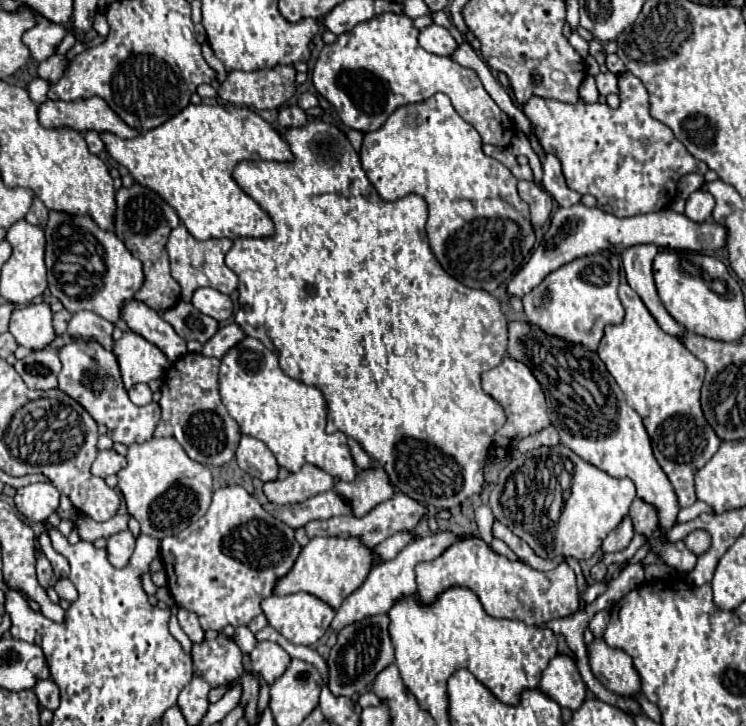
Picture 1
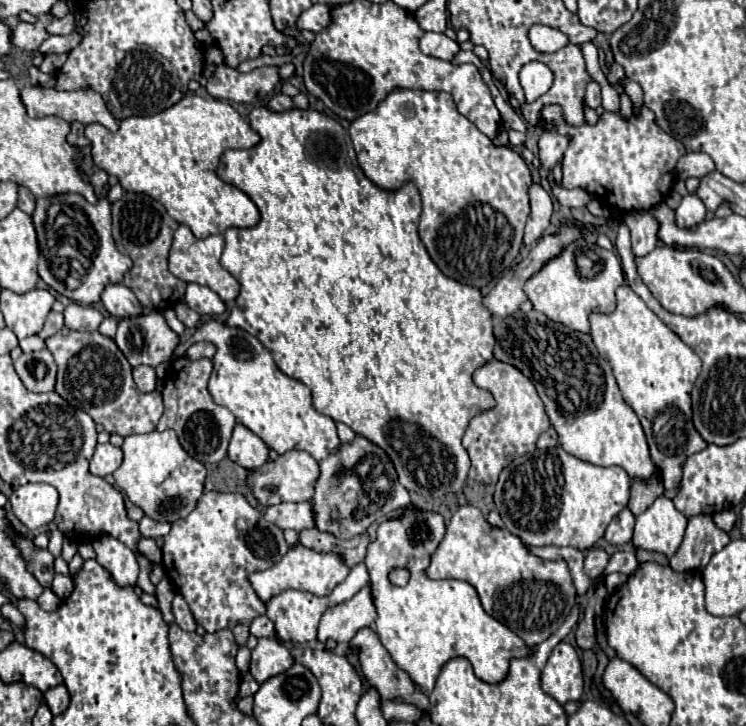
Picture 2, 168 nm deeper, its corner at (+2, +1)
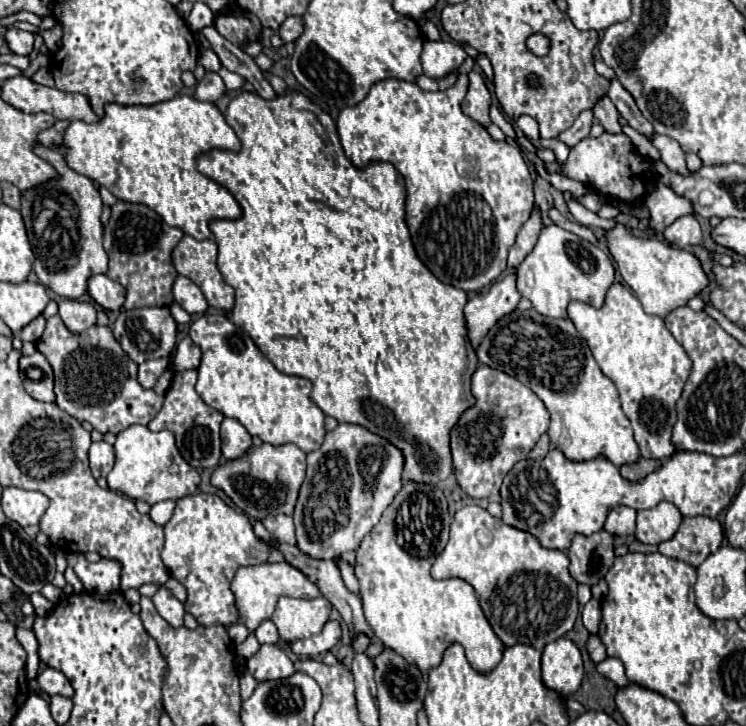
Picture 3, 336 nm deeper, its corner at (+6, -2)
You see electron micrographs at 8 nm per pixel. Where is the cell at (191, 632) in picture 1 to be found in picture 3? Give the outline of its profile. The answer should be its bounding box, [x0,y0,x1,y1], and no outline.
[152,586,184,628]

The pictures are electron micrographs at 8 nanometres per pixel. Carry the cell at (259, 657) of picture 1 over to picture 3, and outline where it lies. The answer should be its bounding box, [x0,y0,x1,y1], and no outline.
[248,644,296,682]

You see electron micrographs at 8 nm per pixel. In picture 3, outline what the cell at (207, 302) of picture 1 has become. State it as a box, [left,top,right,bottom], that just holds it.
[174,276,210,314]

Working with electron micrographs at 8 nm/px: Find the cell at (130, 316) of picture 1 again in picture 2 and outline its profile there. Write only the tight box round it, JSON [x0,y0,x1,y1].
[102,283,142,319]

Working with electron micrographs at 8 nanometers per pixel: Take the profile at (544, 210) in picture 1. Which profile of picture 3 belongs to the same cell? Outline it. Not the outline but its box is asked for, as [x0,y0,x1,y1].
[508,208,542,268]

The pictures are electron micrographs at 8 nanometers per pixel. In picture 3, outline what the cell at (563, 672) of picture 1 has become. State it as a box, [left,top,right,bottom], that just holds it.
[542,638,584,696]

